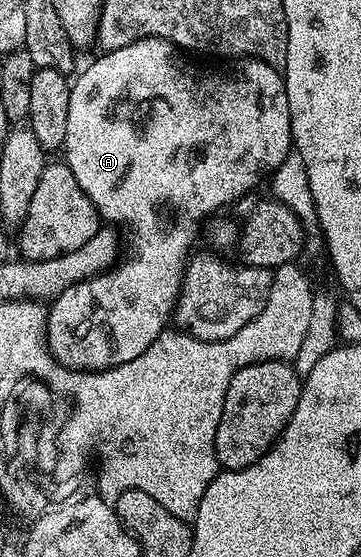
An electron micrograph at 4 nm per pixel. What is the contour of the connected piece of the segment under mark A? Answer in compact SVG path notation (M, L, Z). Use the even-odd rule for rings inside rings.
M139 38L137 42L131 42L126 44L122 48L117 50L109 50L99 55L101 58L96 58L80 75L75 75L74 81L71 83L72 91L70 92L70 116L66 119L66 140L62 147L63 157L66 159L70 172L74 172L74 180L78 180L80 187L86 192L88 196L92 198L92 202L96 205L97 210L100 212L101 219L110 221L112 224L120 224L116 222L129 222L132 225L132 230L136 233L136 251L133 252L132 258L126 262L121 261L119 264L112 267L111 270L105 270L104 273L94 276L93 278L87 278L84 282L74 284L70 288L66 288L66 292L62 292L56 298L51 299L50 305L46 310L46 341L48 344L48 350L52 353L52 357L60 363L61 366L68 366L71 369L76 370L109 370L112 366L121 366L126 364L130 360L134 360L134 356L142 356L142 352L146 352L146 348L150 348L150 344L154 344L154 340L158 335L164 333L166 327L169 325L172 311L175 309L176 297L180 294L180 285L184 279L184 268L189 261L190 253L188 249L192 246L192 237L198 234L198 224L196 228L196 221L203 219L205 216L213 215L216 211L224 206L227 202L232 202L235 198L240 198L260 177L263 176L264 170L271 172L275 170L276 166L282 162L286 155L290 152L290 147L293 145L292 141L292 125L290 124L290 104L288 103L288 97L286 96L286 84L284 83L283 73L277 67L266 64L260 58L254 58L251 56L240 56L235 60L228 60L225 66L192 66L192 62L182 53L181 47L177 46L174 42L168 42L165 38Z

